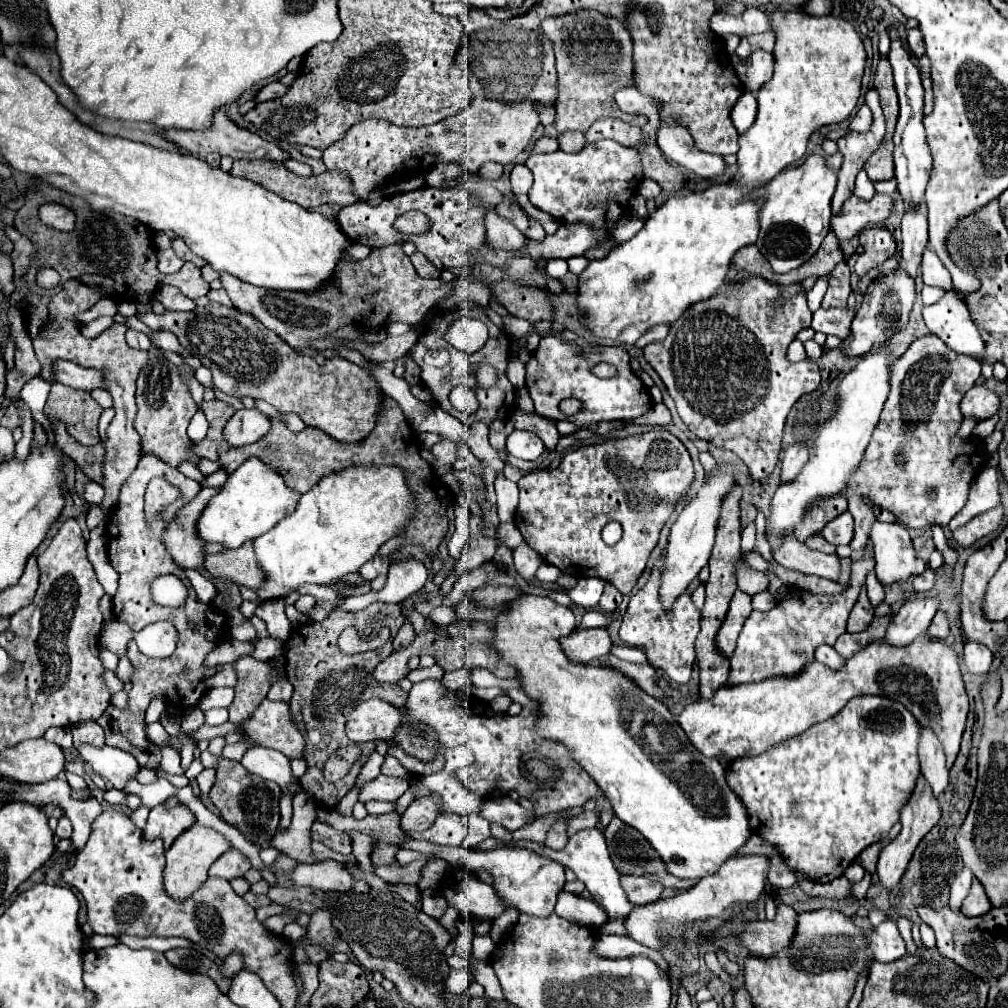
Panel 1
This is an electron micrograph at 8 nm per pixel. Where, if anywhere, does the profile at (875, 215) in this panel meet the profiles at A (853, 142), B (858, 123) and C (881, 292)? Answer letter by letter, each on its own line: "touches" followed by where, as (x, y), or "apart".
A: touches (842, 204)
B: apart
C: apart

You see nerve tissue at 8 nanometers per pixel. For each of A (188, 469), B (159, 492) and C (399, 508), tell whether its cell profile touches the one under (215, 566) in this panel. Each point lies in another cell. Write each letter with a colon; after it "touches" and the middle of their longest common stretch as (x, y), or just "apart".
A: apart
B: apart
C: touches (257, 566)

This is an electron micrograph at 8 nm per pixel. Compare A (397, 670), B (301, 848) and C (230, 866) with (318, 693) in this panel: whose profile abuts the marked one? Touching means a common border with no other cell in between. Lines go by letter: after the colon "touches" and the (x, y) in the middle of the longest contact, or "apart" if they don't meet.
A: touches (376, 665)
B: touches (310, 796)
C: apart

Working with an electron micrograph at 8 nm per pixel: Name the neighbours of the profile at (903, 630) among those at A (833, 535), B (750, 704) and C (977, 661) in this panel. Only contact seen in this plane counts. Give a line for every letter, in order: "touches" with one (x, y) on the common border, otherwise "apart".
A: apart
B: touches (901, 646)
C: apart

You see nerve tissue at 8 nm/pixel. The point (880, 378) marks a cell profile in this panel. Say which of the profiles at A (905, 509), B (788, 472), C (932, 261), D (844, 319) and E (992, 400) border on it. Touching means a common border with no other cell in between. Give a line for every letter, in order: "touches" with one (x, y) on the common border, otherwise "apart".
A: touches (874, 426)
B: touches (800, 471)
C: apart
D: apart
E: apart

